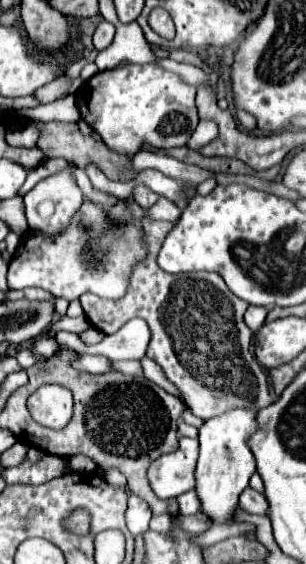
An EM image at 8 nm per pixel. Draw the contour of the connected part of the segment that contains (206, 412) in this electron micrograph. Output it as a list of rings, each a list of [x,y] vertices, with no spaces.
[[[143,219],[141,223],[147,233],[147,259],[135,267],[123,299],[111,301],[89,293],[79,297],[89,323],[103,331],[103,327],[143,317],[151,329],[147,357],[163,367],[165,375],[181,389],[187,407],[201,419],[211,419],[231,407],[255,407],[259,411],[271,405],[273,397],[269,395],[267,377],[249,351],[253,333],[243,323],[247,303],[233,295],[217,273],[169,275],[163,271],[157,265],[157,255],[167,237],[167,221]]]

